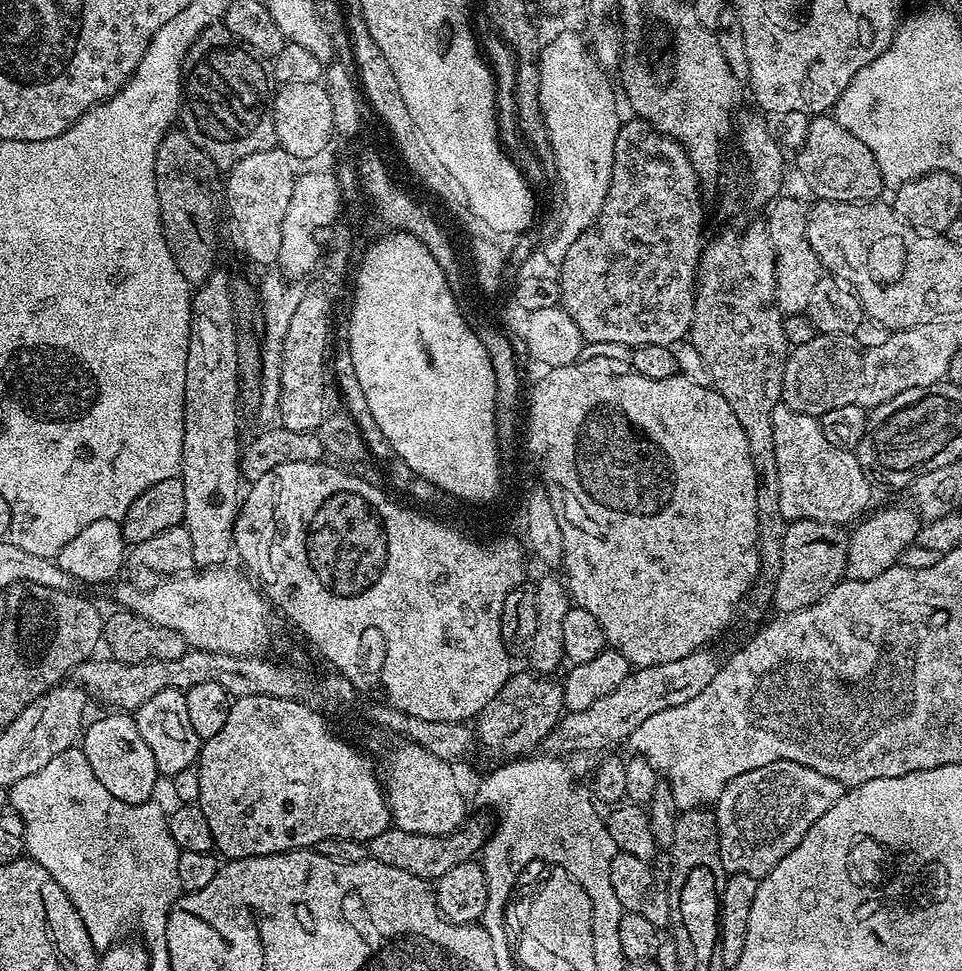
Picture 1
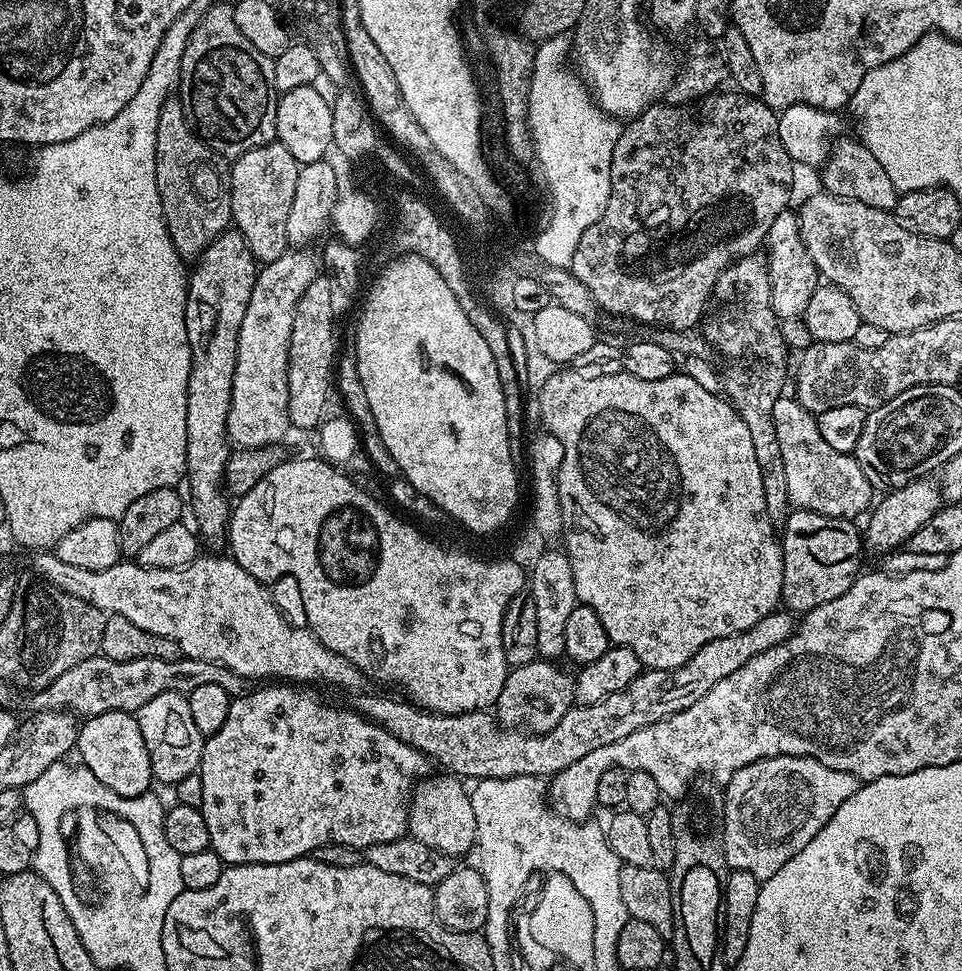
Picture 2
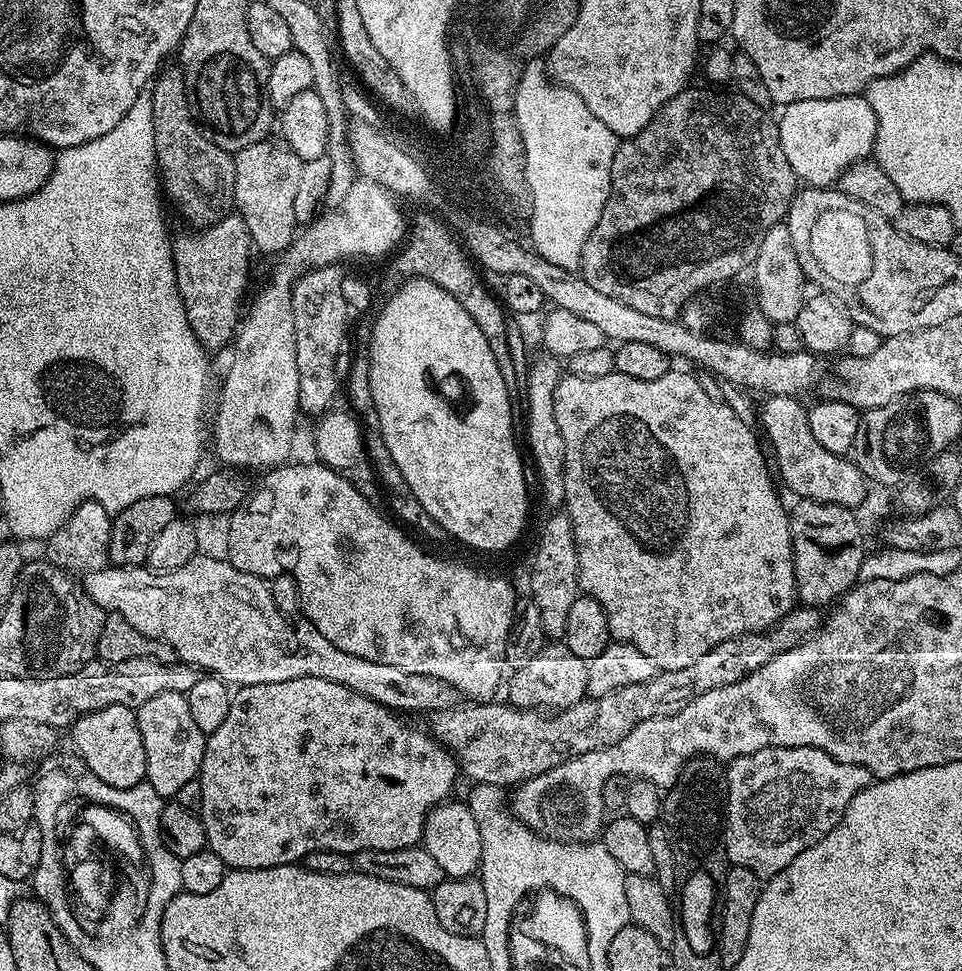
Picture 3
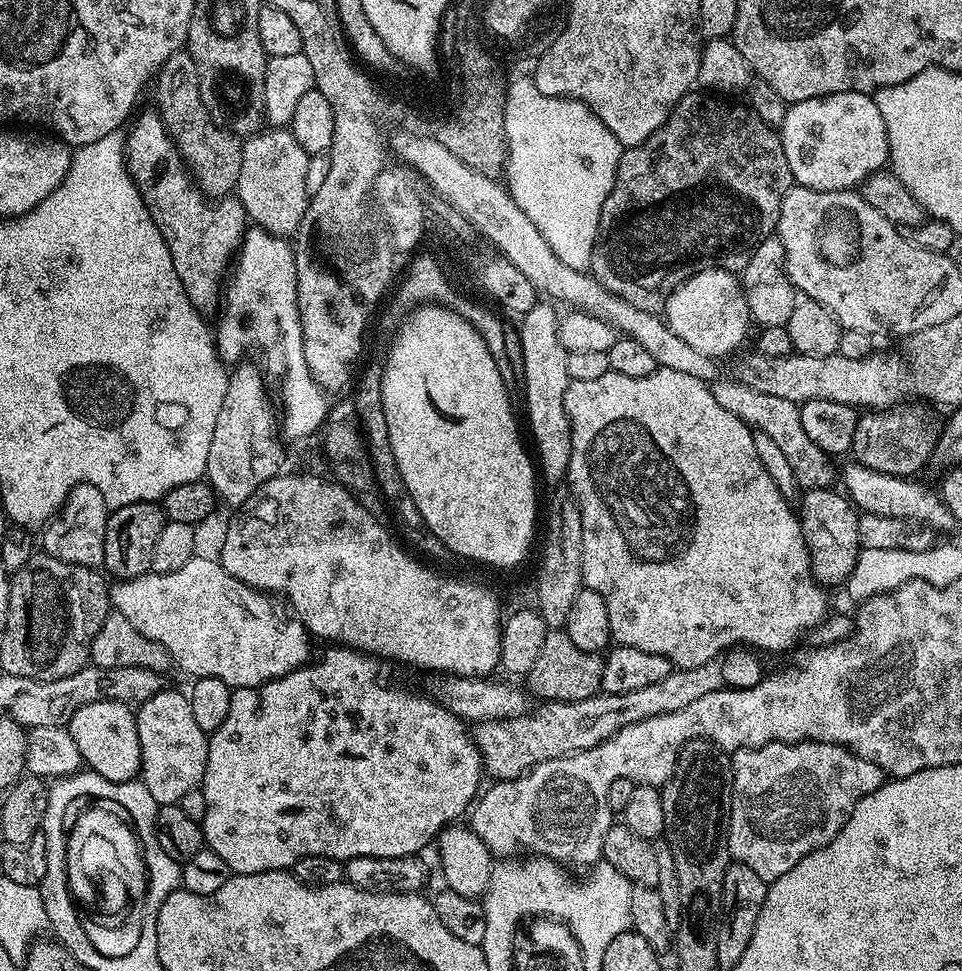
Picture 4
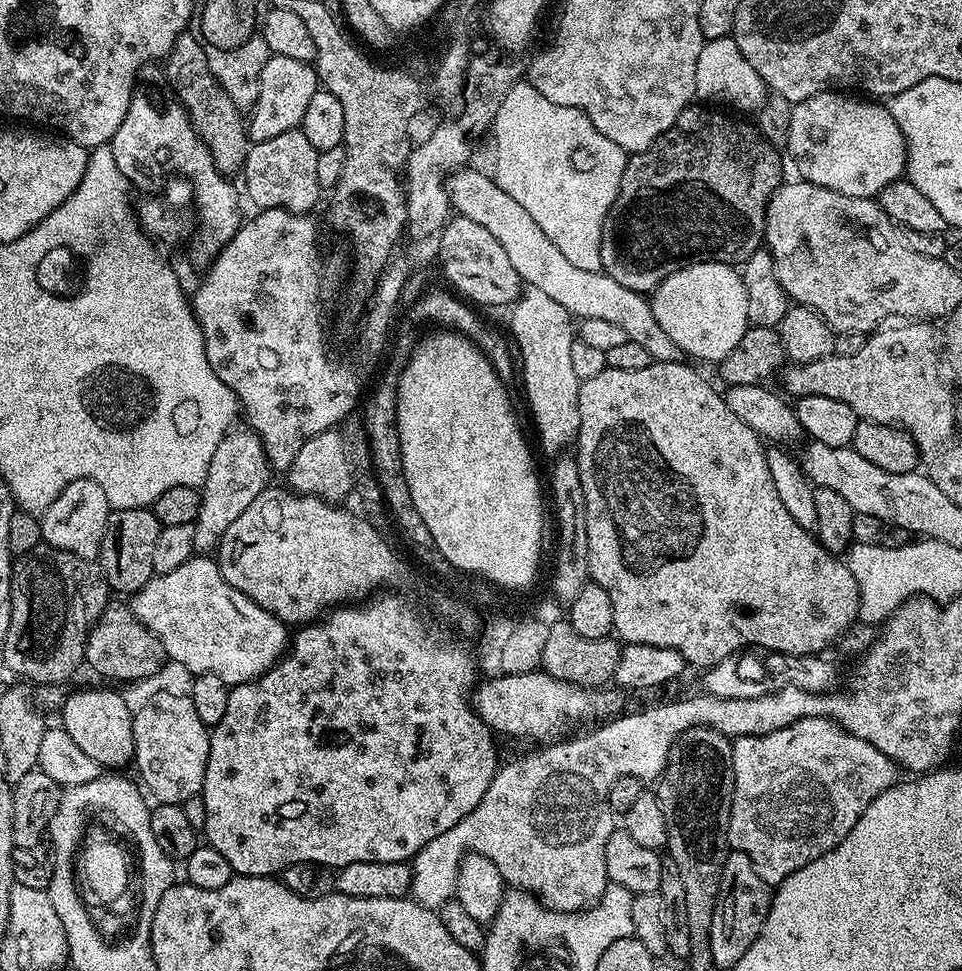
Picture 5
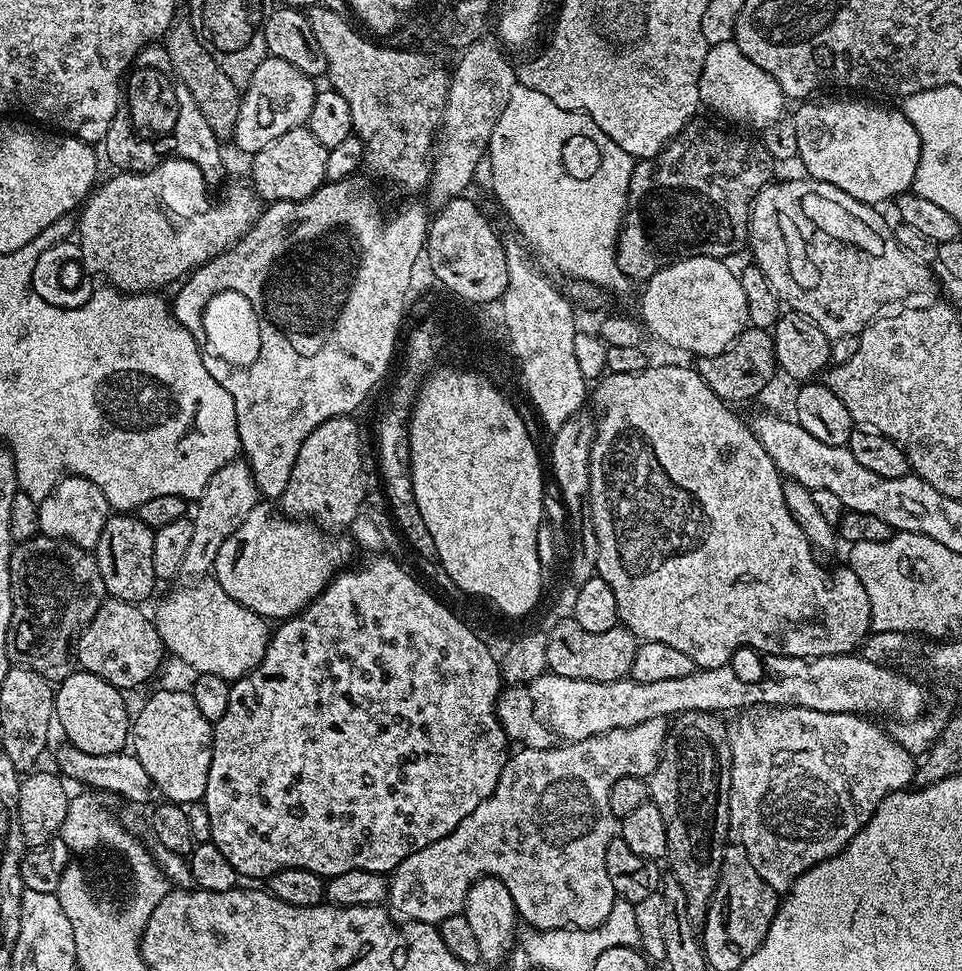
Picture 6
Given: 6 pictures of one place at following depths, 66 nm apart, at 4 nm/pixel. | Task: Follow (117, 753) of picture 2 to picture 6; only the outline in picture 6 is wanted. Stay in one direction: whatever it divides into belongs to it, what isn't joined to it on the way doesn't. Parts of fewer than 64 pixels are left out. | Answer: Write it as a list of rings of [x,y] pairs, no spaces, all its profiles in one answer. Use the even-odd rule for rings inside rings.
[[[73,670],[69,676],[59,681],[54,692],[54,720],[64,731],[71,747],[86,754],[114,754],[125,751],[130,740],[130,712],[124,701],[125,693],[110,686],[102,678],[83,670]]]

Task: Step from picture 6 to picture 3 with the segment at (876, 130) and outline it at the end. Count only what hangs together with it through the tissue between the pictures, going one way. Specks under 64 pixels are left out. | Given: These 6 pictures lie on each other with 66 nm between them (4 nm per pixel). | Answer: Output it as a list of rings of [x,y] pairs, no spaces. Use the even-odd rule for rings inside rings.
[[[863,95],[839,96],[838,98],[810,98],[802,102],[783,105],[780,126],[780,141],[786,154],[786,162],[794,170],[794,174],[805,185],[814,188],[827,188],[835,185],[851,164],[859,160],[867,160],[873,155],[876,147],[876,119],[874,110],[870,110],[870,102]]]

